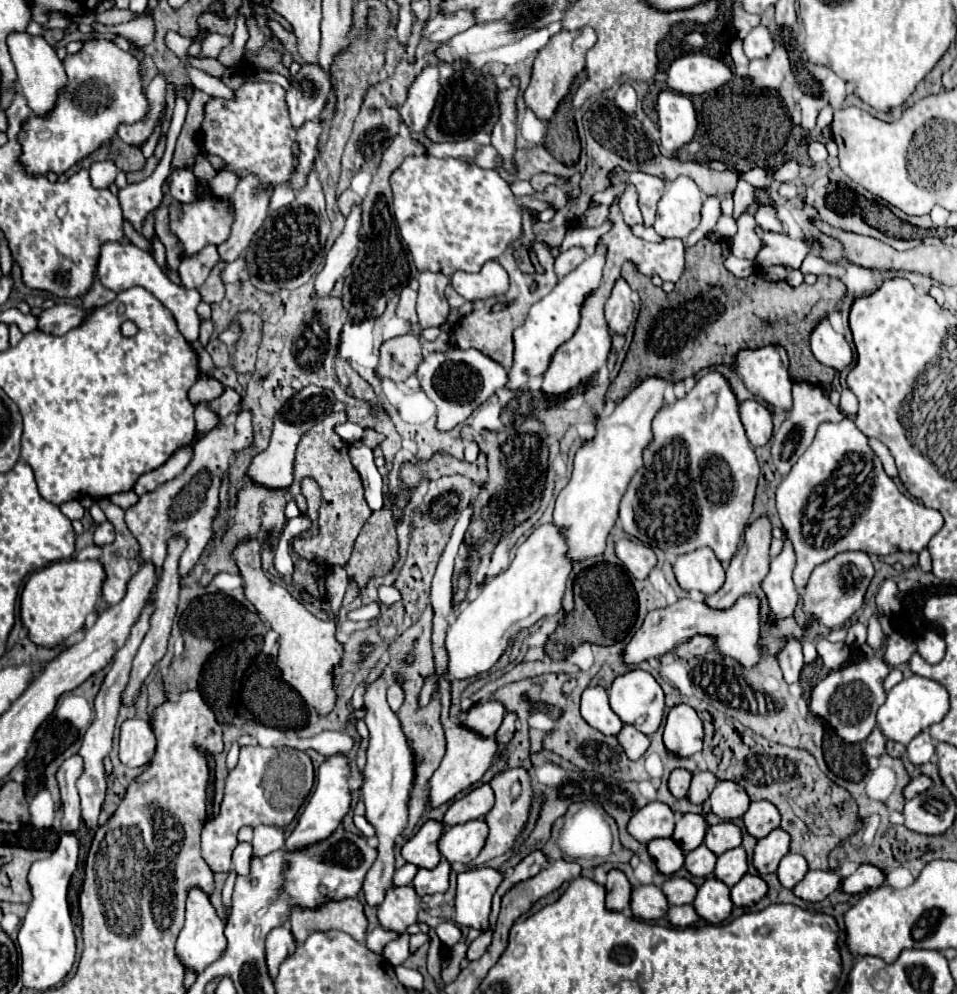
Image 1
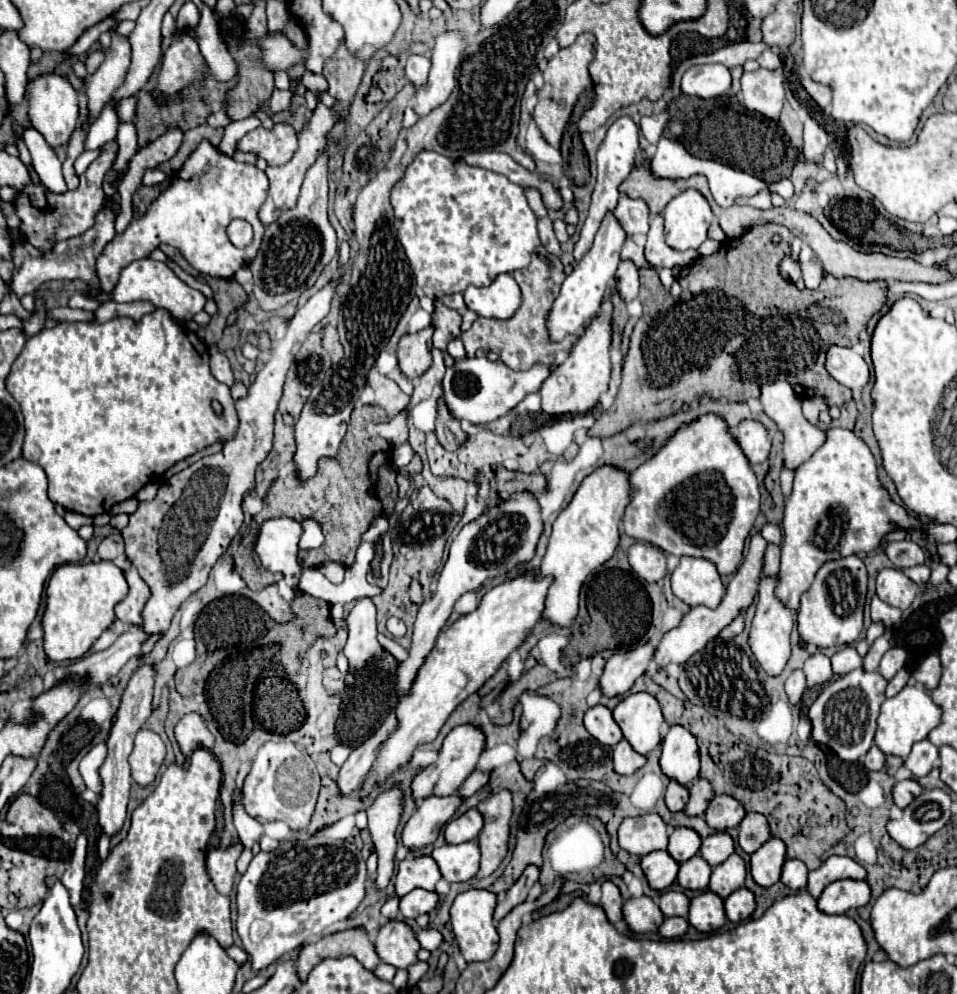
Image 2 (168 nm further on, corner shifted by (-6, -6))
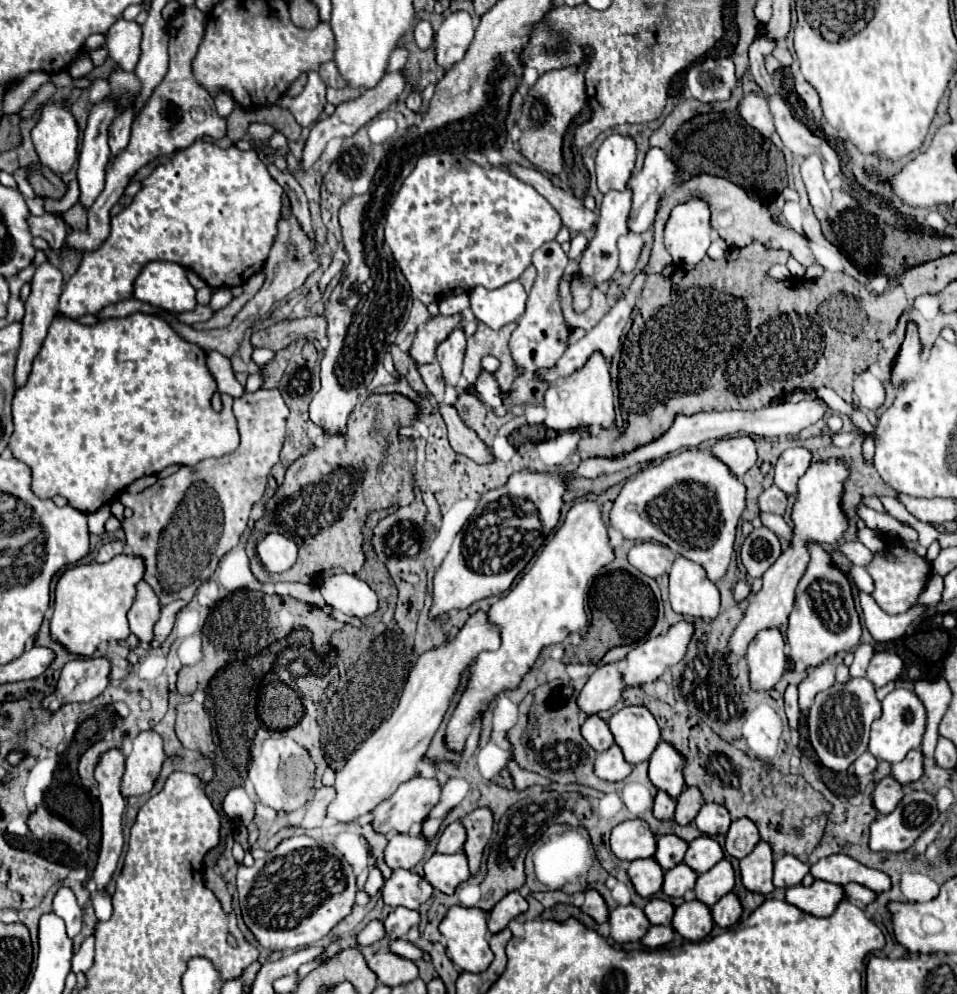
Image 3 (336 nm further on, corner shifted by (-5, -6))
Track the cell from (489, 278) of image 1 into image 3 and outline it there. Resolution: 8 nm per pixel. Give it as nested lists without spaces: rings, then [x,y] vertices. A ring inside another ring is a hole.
[[[512,281],[492,291],[484,287],[476,287],[470,293],[470,303],[478,321],[486,323],[490,329],[500,329],[508,323],[518,321],[518,317],[524,313],[526,297],[528,295],[522,283]]]

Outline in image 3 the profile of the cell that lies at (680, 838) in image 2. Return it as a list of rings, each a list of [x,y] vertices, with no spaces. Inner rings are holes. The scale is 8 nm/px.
[[[662,835],[662,837],[656,839],[654,859],[664,871],[668,871],[668,869],[672,869],[674,865],[678,865],[684,859],[686,849],[688,849],[688,843],[684,843],[680,837]]]

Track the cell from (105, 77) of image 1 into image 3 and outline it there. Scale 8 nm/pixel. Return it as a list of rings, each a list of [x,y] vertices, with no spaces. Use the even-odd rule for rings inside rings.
[[[124,19],[116,21],[106,37],[110,59],[114,59],[118,67],[124,67],[124,71],[134,71],[140,59],[140,41],[142,41],[142,25]]]

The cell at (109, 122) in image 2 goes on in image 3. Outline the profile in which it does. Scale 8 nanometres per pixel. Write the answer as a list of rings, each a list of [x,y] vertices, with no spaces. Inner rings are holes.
[[[106,99],[94,105],[88,117],[88,127],[84,131],[84,141],[78,159],[78,185],[80,185],[78,203],[84,209],[88,209],[104,189],[106,167],[110,161],[108,123],[112,123],[112,115],[116,115],[116,111],[108,107]]]

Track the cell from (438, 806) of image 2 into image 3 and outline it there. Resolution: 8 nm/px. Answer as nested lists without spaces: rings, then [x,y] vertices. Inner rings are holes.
[[[392,835],[384,849],[384,861],[392,871],[414,869],[414,865],[422,861],[426,845],[422,835]]]

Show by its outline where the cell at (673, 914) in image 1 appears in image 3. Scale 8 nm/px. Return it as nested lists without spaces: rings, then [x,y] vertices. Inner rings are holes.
[[[660,925],[660,927],[650,927],[648,933],[640,939],[640,943],[642,943],[644,947],[648,947],[648,949],[660,949],[660,947],[668,945],[668,943],[672,941],[672,937],[674,937],[672,927]]]

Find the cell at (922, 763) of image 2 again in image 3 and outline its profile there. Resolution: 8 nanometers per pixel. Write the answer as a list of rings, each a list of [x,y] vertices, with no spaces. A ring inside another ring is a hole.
[[[916,749],[916,751],[910,751],[904,761],[892,765],[892,777],[894,777],[900,785],[908,785],[908,783],[912,783],[912,781],[918,781],[918,779],[922,777],[922,773],[924,773],[922,761],[924,761],[924,757],[920,755],[918,749]]]

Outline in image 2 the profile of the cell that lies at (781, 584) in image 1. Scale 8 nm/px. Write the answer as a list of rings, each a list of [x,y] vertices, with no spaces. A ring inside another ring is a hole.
[[[777,575],[761,579],[761,583],[759,583],[759,603],[756,605],[755,619],[753,619],[753,627],[751,627],[751,635],[749,635],[751,651],[755,653],[759,665],[769,675],[779,675],[783,671],[783,667],[789,659],[789,653],[791,653],[789,635],[791,635],[791,629],[795,625],[795,611],[791,611],[787,605],[783,605],[775,595],[777,585],[779,585]]]

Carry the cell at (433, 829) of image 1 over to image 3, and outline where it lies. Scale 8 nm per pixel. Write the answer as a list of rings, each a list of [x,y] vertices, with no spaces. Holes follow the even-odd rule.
[[[394,871],[382,887],[382,899],[392,909],[418,909],[432,895],[432,891],[432,885],[424,877],[410,871]]]

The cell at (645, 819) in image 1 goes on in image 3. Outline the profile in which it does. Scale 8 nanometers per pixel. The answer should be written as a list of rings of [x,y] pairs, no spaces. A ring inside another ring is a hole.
[[[630,819],[612,829],[610,847],[612,853],[622,861],[646,859],[656,851],[656,837],[652,835],[648,823],[642,819]]]

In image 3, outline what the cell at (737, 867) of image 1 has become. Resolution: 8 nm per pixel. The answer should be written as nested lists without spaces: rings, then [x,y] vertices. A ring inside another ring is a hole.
[[[722,859],[716,863],[710,871],[700,875],[694,885],[694,895],[704,905],[712,907],[718,899],[722,899],[726,893],[730,893],[734,887],[734,869],[730,861]]]

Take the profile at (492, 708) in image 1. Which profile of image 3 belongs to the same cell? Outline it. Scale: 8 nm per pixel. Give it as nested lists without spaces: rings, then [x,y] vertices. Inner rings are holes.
[[[416,775],[414,779],[402,783],[398,791],[392,795],[392,799],[380,803],[372,811],[372,827],[376,833],[390,836],[392,834],[405,833],[416,835],[421,832],[424,819],[428,817],[430,809],[438,803],[440,799],[442,785],[438,779],[426,779],[422,775]]]

